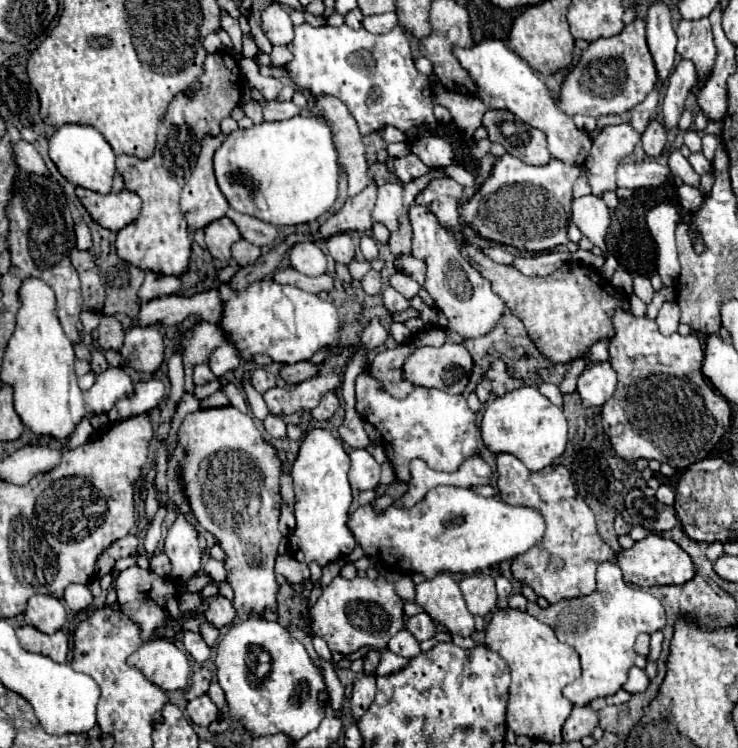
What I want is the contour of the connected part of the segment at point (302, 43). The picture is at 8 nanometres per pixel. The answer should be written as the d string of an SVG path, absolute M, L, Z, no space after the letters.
M305 22L295 26L295 38L289 50L293 60L285 66L287 78L311 96L331 94L343 100L349 112L353 112L363 136L387 124L399 130L409 130L419 124L437 126L429 78L417 70L401 26L395 26L387 34L371 34L365 28L353 30L347 24L339 28L329 24L313 28Z

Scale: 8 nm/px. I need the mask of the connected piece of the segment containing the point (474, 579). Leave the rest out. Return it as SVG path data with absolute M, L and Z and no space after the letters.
M467 574L459 582L461 594L467 602L467 608L475 616L487 616L495 610L497 592L495 582L487 574Z

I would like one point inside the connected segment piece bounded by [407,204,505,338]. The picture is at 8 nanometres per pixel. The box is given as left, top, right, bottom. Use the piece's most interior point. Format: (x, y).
(471, 313)

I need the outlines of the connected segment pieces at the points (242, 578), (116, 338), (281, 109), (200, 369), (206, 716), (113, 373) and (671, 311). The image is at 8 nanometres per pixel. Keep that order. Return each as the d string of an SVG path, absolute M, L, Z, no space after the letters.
M233 406L201 408L187 414L179 428L179 444L187 456L181 462L179 478L199 524L209 530L227 552L227 582L235 592L233 606L241 614L257 614L277 620L277 580L273 560L283 534L277 528L279 460L265 442L251 416Z
M103 316L97 330L99 330L97 344L99 344L99 348L103 352L105 350L121 350L121 344L123 344L123 338L125 338L125 330L121 328L121 324L113 316Z
M263 102L263 118L267 122L279 122L279 120L289 120L293 116L299 114L299 106L295 106L293 102Z
M199 364L199 366L193 368L193 382L195 382L195 384L207 384L207 382L211 382L211 380L215 380L215 376L213 376L213 372L209 370L207 364Z
M207 694L191 700L187 706L187 712L189 712L189 718L199 726L209 726L219 716L219 708L211 702Z
M107 368L83 396L89 414L105 414L117 400L133 396L133 380L125 368Z
M665 302L665 304L661 306L661 310L659 310L657 320L655 320L657 326L659 326L659 332L661 332L663 336L669 336L669 334L677 332L679 316L681 316L681 312L679 312L677 302Z

